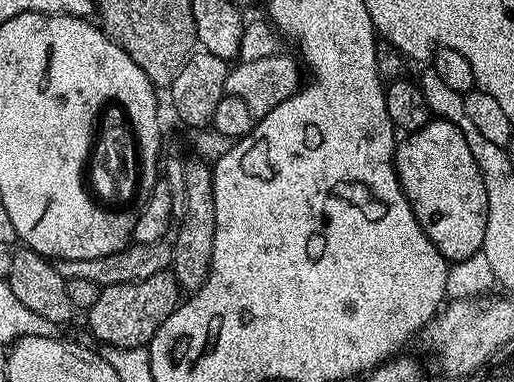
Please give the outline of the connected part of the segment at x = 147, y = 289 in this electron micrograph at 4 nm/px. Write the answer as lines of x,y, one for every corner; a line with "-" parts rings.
171,269
154,272
146,280
130,284
114,284
101,289
94,306
86,310
88,330
104,346
147,347
154,332
175,312
182,301
180,285

